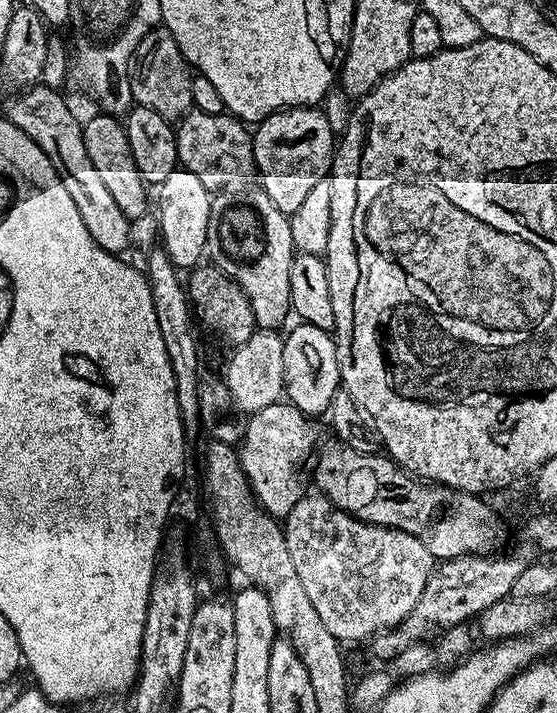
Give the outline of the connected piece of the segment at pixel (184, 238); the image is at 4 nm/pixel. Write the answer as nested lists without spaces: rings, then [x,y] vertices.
[[[181,168],[170,174],[158,186],[157,192],[162,247],[177,268],[193,269],[201,263],[201,256],[207,251],[212,194],[194,174]]]

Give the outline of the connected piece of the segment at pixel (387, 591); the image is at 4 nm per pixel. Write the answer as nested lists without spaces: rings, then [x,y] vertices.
[[[310,492],[294,505],[282,524],[284,537],[293,559],[294,570],[309,595],[314,610],[325,623],[326,630],[341,642],[354,642],[395,628],[418,604],[426,582],[436,565],[435,556],[418,538],[396,528],[378,527],[358,520],[334,507],[333,503],[319,492]]]

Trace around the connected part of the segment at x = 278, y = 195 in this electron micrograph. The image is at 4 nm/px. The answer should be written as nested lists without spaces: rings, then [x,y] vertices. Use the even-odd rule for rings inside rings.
[[[319,107],[281,108],[272,112],[266,119],[255,125],[252,132],[252,153],[256,162],[255,171],[260,172],[259,187],[282,210],[282,214],[291,218],[294,210],[302,206],[302,202],[310,195],[310,189],[323,180],[329,179],[332,171],[332,154],[334,151],[334,137],[327,122],[326,114]]]

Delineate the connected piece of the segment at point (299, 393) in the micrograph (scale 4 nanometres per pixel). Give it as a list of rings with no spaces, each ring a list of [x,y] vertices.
[[[297,323],[292,333],[284,336],[284,391],[287,403],[293,404],[300,412],[316,418],[319,412],[327,413],[332,400],[341,391],[340,367],[336,357],[336,342],[329,333],[318,330],[318,326]]]

